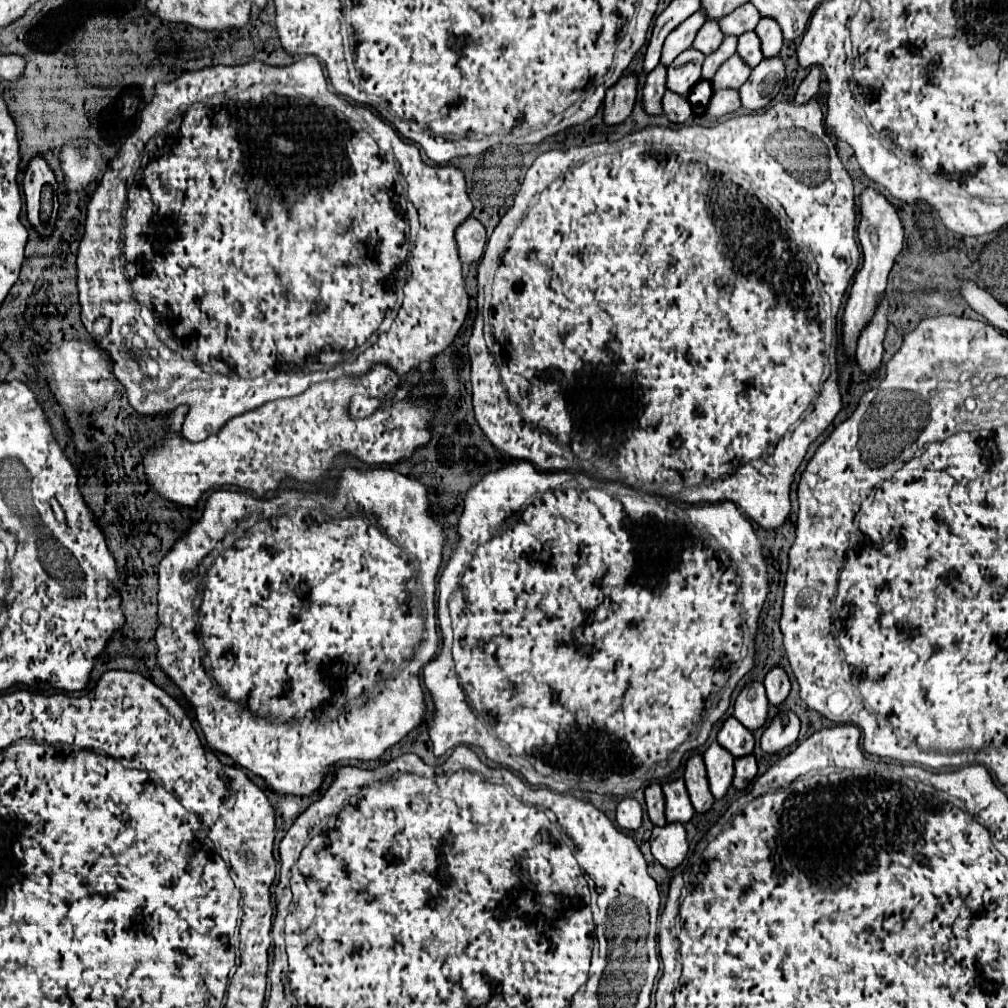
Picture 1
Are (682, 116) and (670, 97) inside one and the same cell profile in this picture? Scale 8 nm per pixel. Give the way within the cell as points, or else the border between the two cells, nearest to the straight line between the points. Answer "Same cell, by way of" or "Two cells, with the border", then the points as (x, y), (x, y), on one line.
Same cell, by way of (681, 104)

